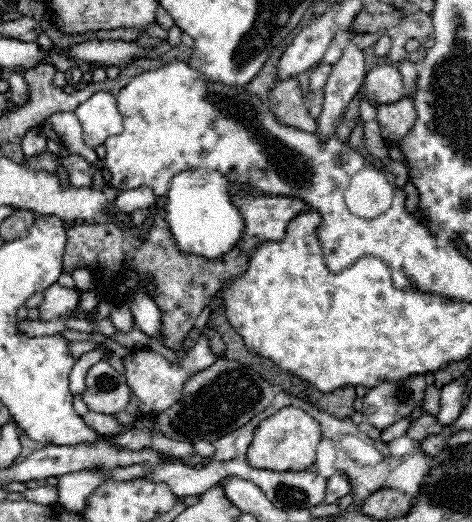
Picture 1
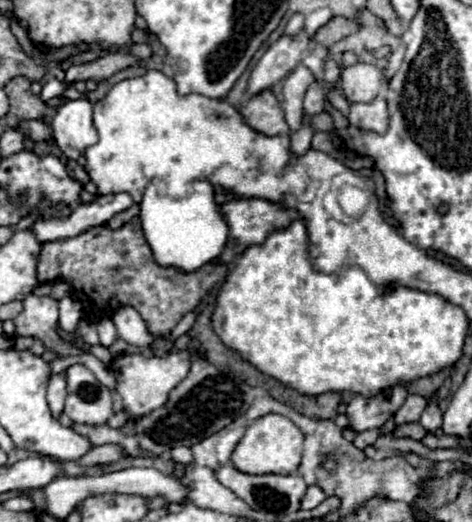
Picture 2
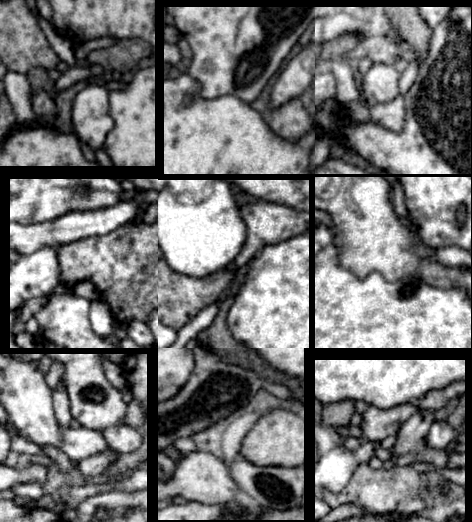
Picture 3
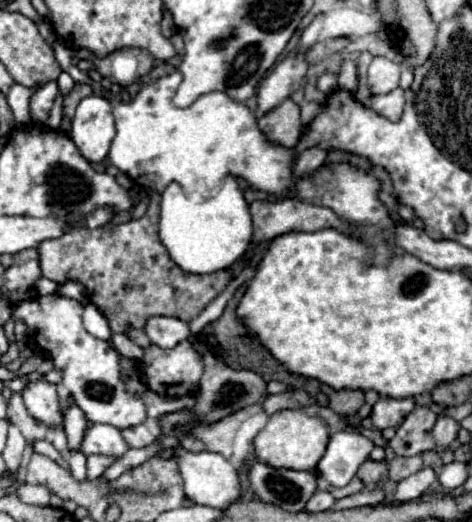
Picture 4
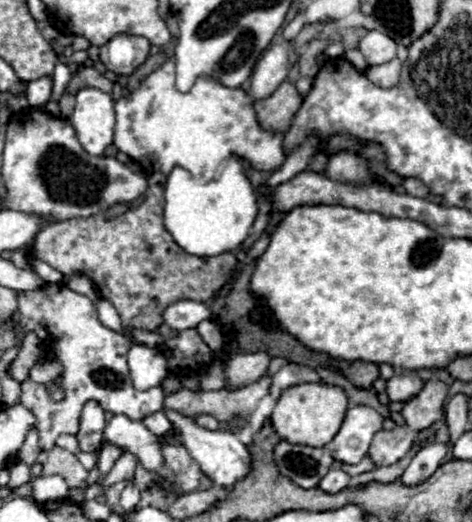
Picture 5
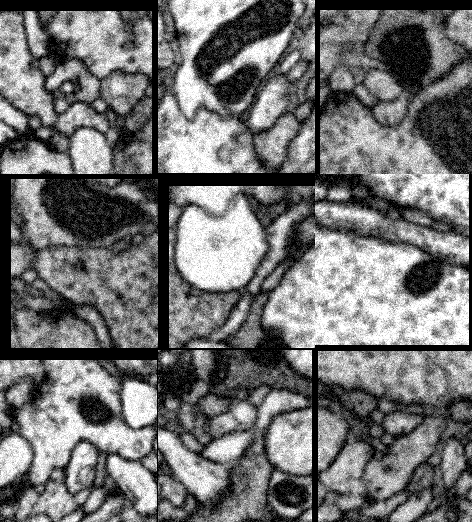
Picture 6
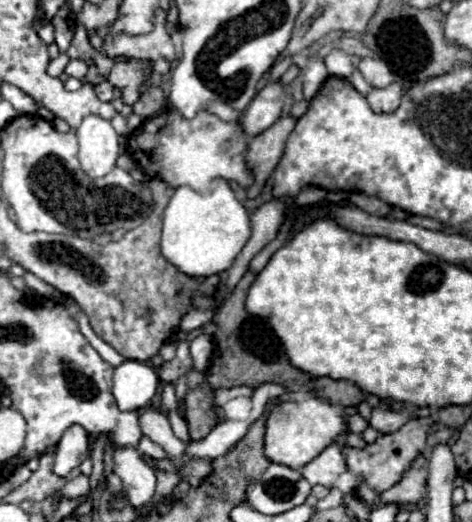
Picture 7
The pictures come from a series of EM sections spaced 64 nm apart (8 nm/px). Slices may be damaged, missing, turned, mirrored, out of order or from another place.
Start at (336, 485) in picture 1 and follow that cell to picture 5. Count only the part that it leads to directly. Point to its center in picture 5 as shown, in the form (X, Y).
(336, 482)

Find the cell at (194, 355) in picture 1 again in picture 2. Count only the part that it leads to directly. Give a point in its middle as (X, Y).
(144, 383)

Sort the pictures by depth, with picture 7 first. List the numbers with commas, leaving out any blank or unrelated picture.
7, 6, 5, 4, 3, 2, 1

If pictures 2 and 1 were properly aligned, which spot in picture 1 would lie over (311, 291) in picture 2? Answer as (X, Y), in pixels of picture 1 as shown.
(331, 287)

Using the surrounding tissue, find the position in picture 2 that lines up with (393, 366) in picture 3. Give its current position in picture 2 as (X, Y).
(381, 357)

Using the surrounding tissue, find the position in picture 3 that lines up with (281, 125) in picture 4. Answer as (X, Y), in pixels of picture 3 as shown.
(287, 131)

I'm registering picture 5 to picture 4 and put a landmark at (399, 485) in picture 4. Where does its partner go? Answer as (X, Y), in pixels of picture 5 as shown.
(417, 456)

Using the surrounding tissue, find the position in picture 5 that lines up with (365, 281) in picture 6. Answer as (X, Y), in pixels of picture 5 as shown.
(370, 255)

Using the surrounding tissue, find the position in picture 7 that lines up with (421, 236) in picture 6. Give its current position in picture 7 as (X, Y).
(420, 239)

